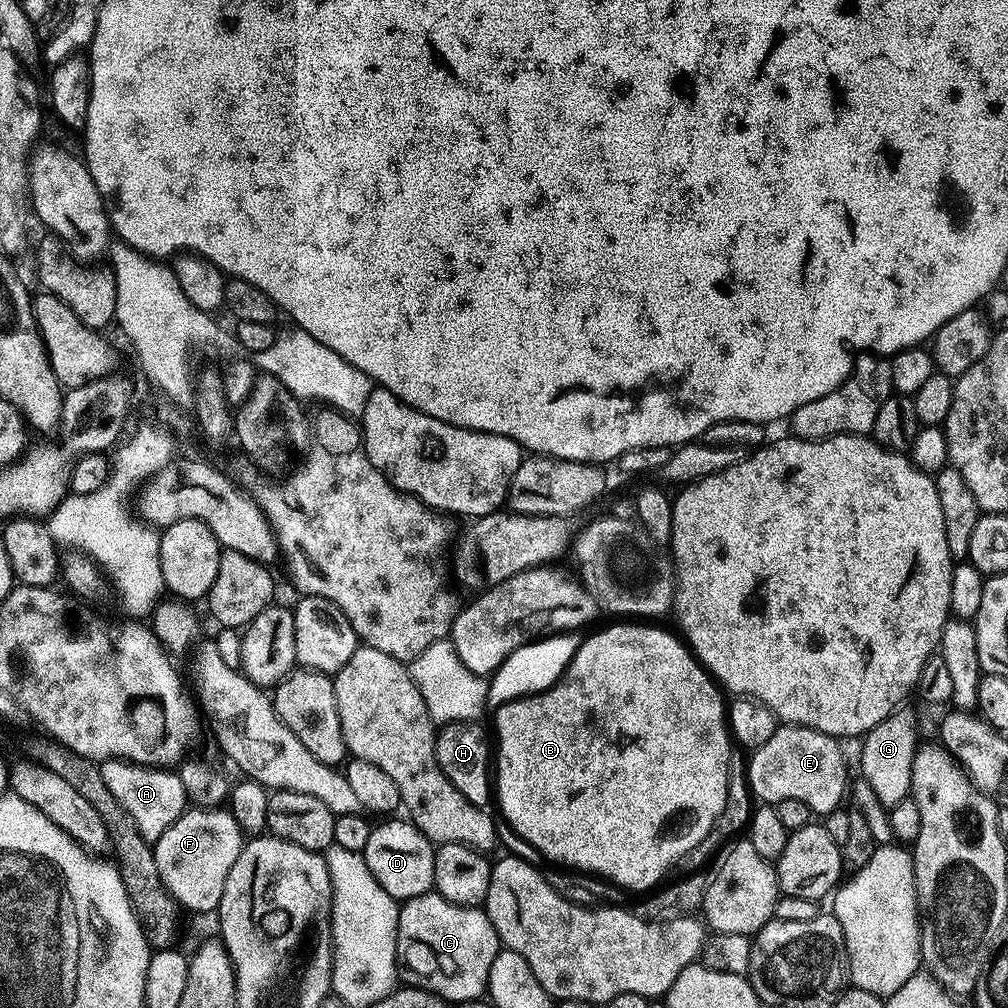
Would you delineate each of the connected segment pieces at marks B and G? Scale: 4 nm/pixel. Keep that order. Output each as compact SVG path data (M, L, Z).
M644 622L612 623L616 624L581 639L580 649L565 666L555 684L544 692L506 701L500 708L495 709L494 740L495 743L496 740L500 743L500 749L497 752L495 749L494 752L494 800L500 803L499 815L503 820L523 838L527 847L538 849L545 861L556 866L565 864L566 867L577 868L580 872L593 872L596 876L605 876L610 883L617 884L620 888L629 888L632 892L644 894L655 889L665 879L663 876L671 868L675 869L681 858L694 850L694 846L698 846L698 842L702 842L706 834L710 834L714 822L726 806L728 765L732 762L734 744L730 739L726 719L725 693L679 635L671 636L664 628L647 628L644 625L647 623Z
M901 706L890 713L878 726L874 726L862 737L864 745L860 748L859 775L866 782L870 782L870 790L882 802L886 809L898 806L898 802L909 799L912 791L912 767L914 754L918 747L916 740L916 716L908 709Z

